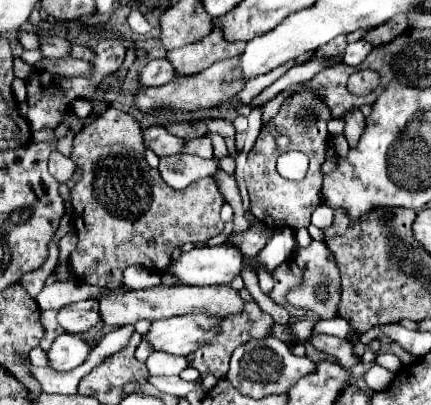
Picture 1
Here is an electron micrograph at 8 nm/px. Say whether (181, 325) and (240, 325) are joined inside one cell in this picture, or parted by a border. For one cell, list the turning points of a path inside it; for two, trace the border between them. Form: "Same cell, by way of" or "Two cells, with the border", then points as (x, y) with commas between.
Two cells, with the border (189, 356), (193, 355), (193, 352), (196, 352), (204, 343), (212, 341), (212, 337), (216, 337), (216, 333), (218, 333), (219, 324), (222, 319)

